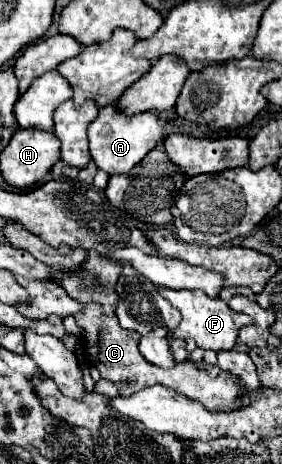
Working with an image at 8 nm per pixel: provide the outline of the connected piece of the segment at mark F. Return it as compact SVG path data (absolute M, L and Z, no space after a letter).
M157 288L157 292L169 300L179 312L181 312L181 322L179 326L173 330L173 338L193 338L197 342L197 346L205 348L205 350L231 350L237 342L237 332L243 324L251 324L253 320L245 314L233 312L223 300L217 298L209 298L207 294L199 292L199 290L171 290L171 288Z

